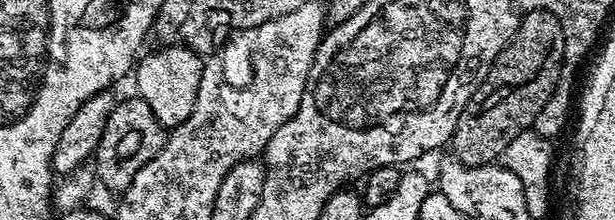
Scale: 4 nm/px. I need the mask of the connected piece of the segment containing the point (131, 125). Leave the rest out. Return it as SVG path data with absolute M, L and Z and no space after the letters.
M132 96L124 100L116 101L113 112L105 124L105 132L97 144L93 155L93 174L107 190L122 192L133 184L133 176L161 152L161 148L167 143L168 131L153 116L153 108L145 104L145 100L138 96Z

